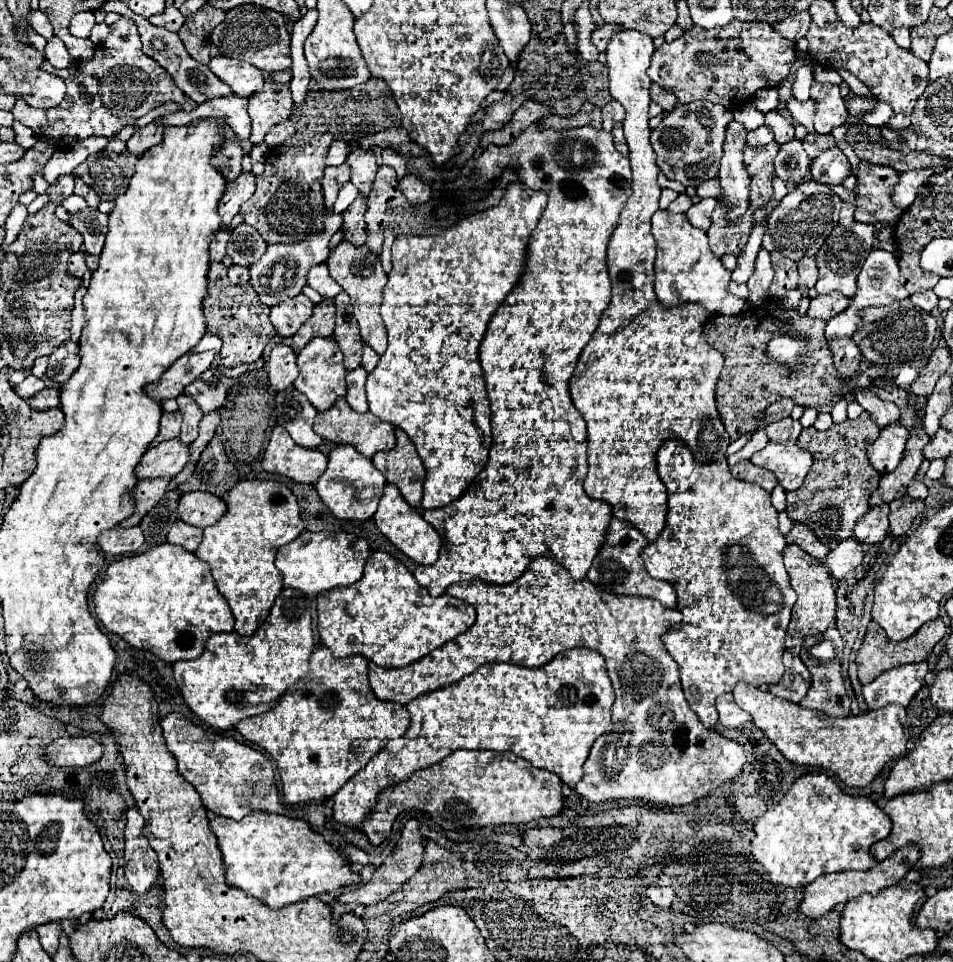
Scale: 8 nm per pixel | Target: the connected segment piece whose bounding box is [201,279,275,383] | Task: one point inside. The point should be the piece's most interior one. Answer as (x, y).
(238, 316)

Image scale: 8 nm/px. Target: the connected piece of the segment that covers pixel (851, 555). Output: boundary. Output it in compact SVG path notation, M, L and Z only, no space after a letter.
M853 537L841 541L825 557L825 565L829 567L829 571L835 579L843 579L849 571L857 569L861 565L861 561L863 561L863 549L861 549L861 543L857 543L857 539L853 539Z

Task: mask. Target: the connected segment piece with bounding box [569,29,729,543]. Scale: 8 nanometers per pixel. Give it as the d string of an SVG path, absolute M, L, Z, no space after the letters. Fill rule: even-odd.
M621 31L615 33L607 45L607 67L609 67L609 91L615 101L625 107L625 141L629 145L629 161L633 171L631 197L625 201L625 207L619 215L619 223L611 235L607 247L607 269L611 279L611 303L605 309L597 331L591 341L581 351L581 359L569 379L569 391L575 407L587 421L589 433L589 473L583 483L585 493L591 499L607 501L613 509L613 515L621 521L633 523L649 543L657 539L663 531L665 515L667 515L667 497L665 487L655 469L655 455L663 441L681 439L691 447L693 457L699 463L713 463L725 457L729 447L729 435L719 419L715 407L715 385L719 373L723 369L723 355L713 349L703 337L703 325L709 313L705 307L689 303L687 311L667 309L663 307L653 291L653 259L655 259L655 239L651 235L651 215L659 209L659 193L657 185L659 167L655 163L655 151L649 143L649 85L651 79L647 75L651 55L653 55L653 39L649 35L641 35L639 31Z

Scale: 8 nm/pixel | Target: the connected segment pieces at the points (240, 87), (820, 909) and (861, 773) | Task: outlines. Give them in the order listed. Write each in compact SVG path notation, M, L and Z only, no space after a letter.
M225 55L213 57L209 67L223 83L233 87L233 95L237 97L249 97L265 83L265 73L261 69L239 59L231 59Z
M901 847L901 851L893 853L893 857L879 861L873 869L869 871L841 871L841 873L833 873L833 875L821 875L821 879L815 879L811 885L805 887L805 897L801 903L801 911L807 917L821 917L823 913L835 909L839 903L847 903L849 899L855 899L863 893L871 893L877 895L881 889L889 887L889 885L897 885L905 873L909 869L913 869L913 863L917 863L919 851L917 847Z
M743 681L733 689L733 697L735 703L753 717L753 723L769 737L769 741L777 745L785 759L799 765L823 767L849 787L865 787L871 783L893 755L905 753L909 741L899 719L899 713L905 713L905 707L889 705L877 711L867 711L865 715L847 715L839 721L821 715L819 711L793 705L771 695L767 689L749 687Z

